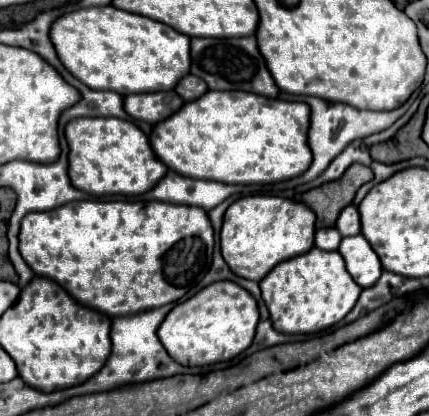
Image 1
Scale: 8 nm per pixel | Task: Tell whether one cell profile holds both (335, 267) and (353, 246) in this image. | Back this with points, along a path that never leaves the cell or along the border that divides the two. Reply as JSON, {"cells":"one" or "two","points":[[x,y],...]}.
{"cells":"two","points":[[338,251],[345,259],[347,272],[351,274],[352,279],[362,289]]}

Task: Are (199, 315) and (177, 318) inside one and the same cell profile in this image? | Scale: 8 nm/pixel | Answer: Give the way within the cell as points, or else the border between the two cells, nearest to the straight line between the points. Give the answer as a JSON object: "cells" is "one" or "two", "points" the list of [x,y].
{"cells":"one","points":[[186,312]]}

